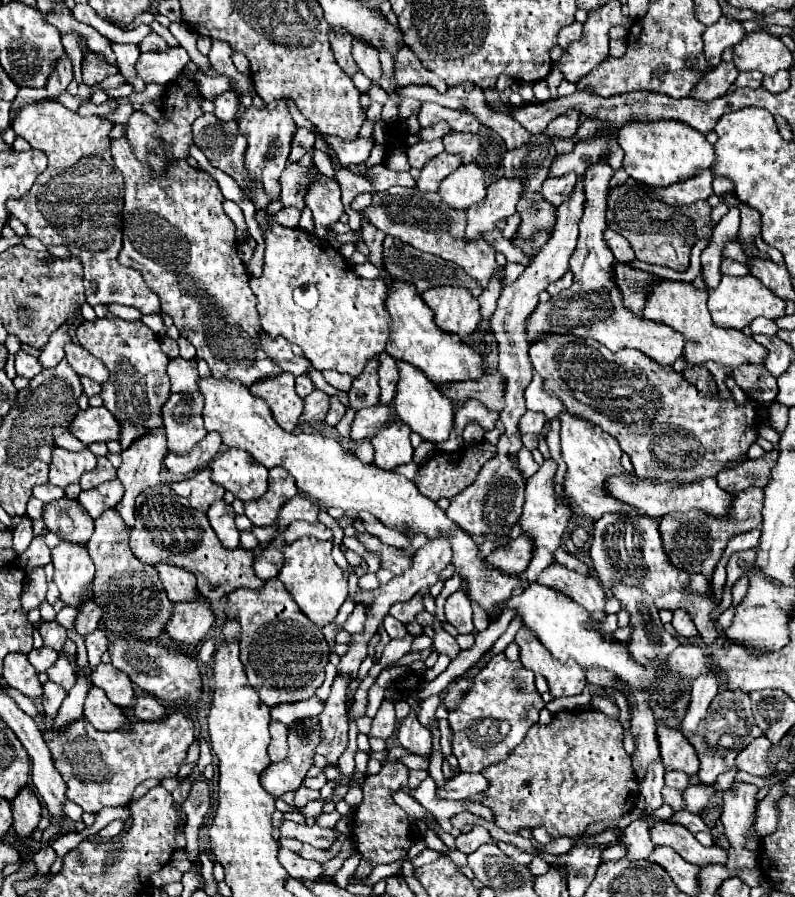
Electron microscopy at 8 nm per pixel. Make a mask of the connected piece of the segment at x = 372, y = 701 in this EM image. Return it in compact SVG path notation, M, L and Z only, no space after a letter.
M376 685L371 686L368 691L366 715L373 719L384 700L384 689Z

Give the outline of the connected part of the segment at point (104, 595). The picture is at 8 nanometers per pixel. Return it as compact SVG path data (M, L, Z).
M106 510L100 518L94 520L94 534L88 540L86 548L96 566L94 578L94 596L92 600L102 606L102 626L110 634L136 634L142 640L156 640L172 614L174 604L166 598L162 582L158 582L158 572L154 566L142 564L130 550L128 536L130 528L122 522L122 516L116 510Z

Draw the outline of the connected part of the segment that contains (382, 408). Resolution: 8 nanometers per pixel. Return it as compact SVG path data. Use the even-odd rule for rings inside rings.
M374 404L368 408L362 408L356 412L356 418L352 422L352 434L350 438L354 442L362 438L372 438L382 426L390 424L392 420L392 408L390 404Z

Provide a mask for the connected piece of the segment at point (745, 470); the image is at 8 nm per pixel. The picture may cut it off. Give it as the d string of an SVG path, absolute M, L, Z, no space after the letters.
M774 448L766 452L762 458L748 460L736 468L722 470L716 476L718 486L728 494L738 494L750 486L766 486L766 482L770 482L770 474L776 460L778 460L778 450Z

